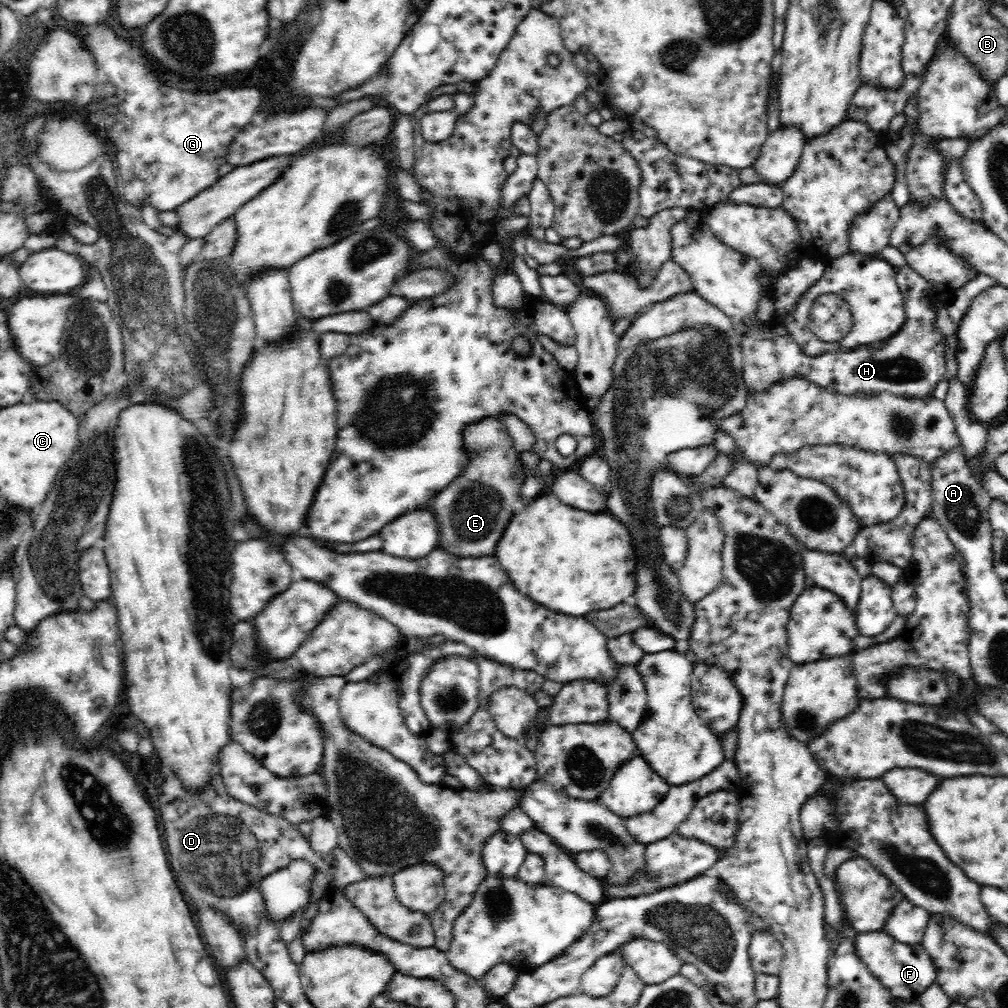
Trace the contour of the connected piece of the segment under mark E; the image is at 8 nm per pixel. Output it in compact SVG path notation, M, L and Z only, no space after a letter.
M494 416L466 424L462 445L466 459L460 476L434 494L432 502L439 524L439 545L453 556L492 556L522 498L525 472L521 452L514 445L508 428Z

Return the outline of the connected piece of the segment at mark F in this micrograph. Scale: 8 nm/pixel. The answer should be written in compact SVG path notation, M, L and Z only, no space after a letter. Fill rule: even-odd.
M881 931L858 933L853 940L858 959L872 976L887 988L893 997L904 1002L918 1000L934 982L937 968L921 944L908 945L898 942Z

